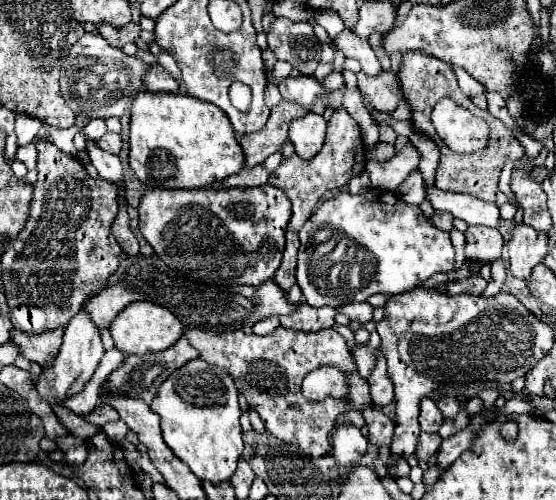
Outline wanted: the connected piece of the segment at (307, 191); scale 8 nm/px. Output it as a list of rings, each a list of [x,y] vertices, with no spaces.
[[[335,108],[331,120],[327,122],[327,138],[325,138],[325,144],[319,150],[319,154],[313,156],[311,160],[303,160],[297,154],[291,158],[283,158],[279,168],[269,176],[269,184],[281,188],[293,204],[293,216],[291,216],[291,222],[287,226],[287,234],[285,234],[287,246],[283,252],[281,266],[273,276],[273,280],[283,288],[283,292],[289,292],[291,286],[295,284],[293,272],[295,272],[295,256],[299,250],[299,238],[297,238],[299,228],[307,222],[307,218],[311,216],[319,198],[333,188],[345,186],[351,180],[351,176],[362,173],[363,164],[365,164],[365,150],[363,150],[363,138],[361,138],[359,124],[347,114],[345,108]]]

